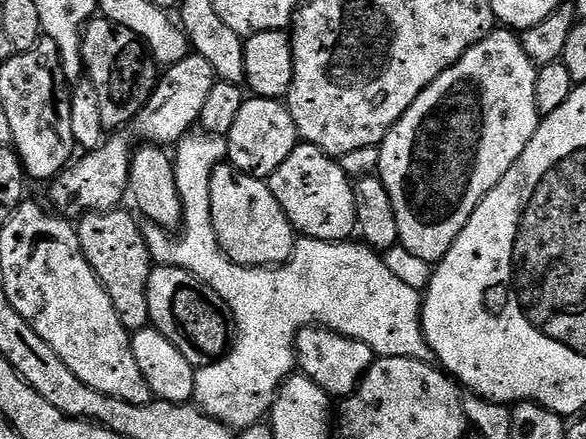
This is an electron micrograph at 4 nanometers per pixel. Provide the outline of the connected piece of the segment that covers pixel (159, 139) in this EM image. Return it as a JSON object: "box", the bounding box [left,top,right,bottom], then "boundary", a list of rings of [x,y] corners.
{"box":[131,54,218,146],"boundary":[[[190,54],[168,65],[153,85],[153,93],[145,101],[145,107],[138,110],[131,121],[134,138],[149,146],[176,145],[182,137],[190,135],[192,128],[189,127],[200,121],[203,102],[207,102],[207,97],[218,82],[215,70],[211,70],[210,64],[202,56]]]}

